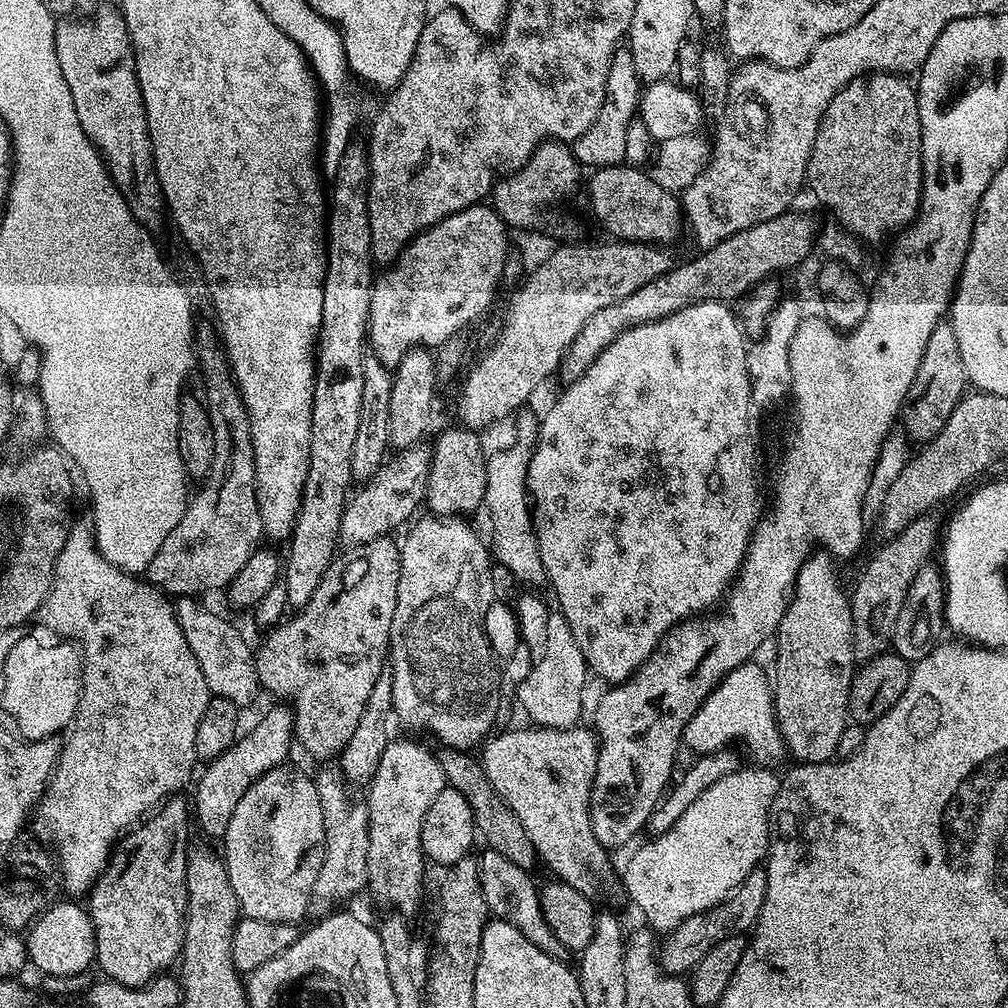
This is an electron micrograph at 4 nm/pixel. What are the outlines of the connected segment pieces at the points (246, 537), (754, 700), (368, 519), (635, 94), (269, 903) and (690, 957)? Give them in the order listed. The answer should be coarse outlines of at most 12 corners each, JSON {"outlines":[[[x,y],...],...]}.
{"outlines":[[[195,331],[214,462],[148,564],[172,598],[227,589],[261,547],[250,418]],[[756,662],[730,670],[684,731],[692,754],[735,742],[763,761],[778,732]],[[431,447],[389,455],[351,493],[341,541],[374,542],[425,503]],[[628,47],[612,56],[606,95],[572,146],[583,167],[624,162],[642,82]],[[270,769],[222,837],[247,919],[300,922],[324,857],[316,781]],[[757,866],[722,903],[658,944],[661,969],[691,973],[728,936],[744,936],[766,902]]]}

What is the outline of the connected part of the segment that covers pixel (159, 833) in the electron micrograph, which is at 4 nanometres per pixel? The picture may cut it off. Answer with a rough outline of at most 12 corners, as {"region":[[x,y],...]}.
{"region":[[172,802],[87,893],[95,963],[142,988],[181,955],[188,820]]}

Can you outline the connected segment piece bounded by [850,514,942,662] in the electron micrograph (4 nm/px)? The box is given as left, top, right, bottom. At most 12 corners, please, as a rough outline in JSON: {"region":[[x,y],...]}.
{"region":[[925,514],[872,556],[851,589],[852,659],[892,646],[914,574],[942,524]]}

